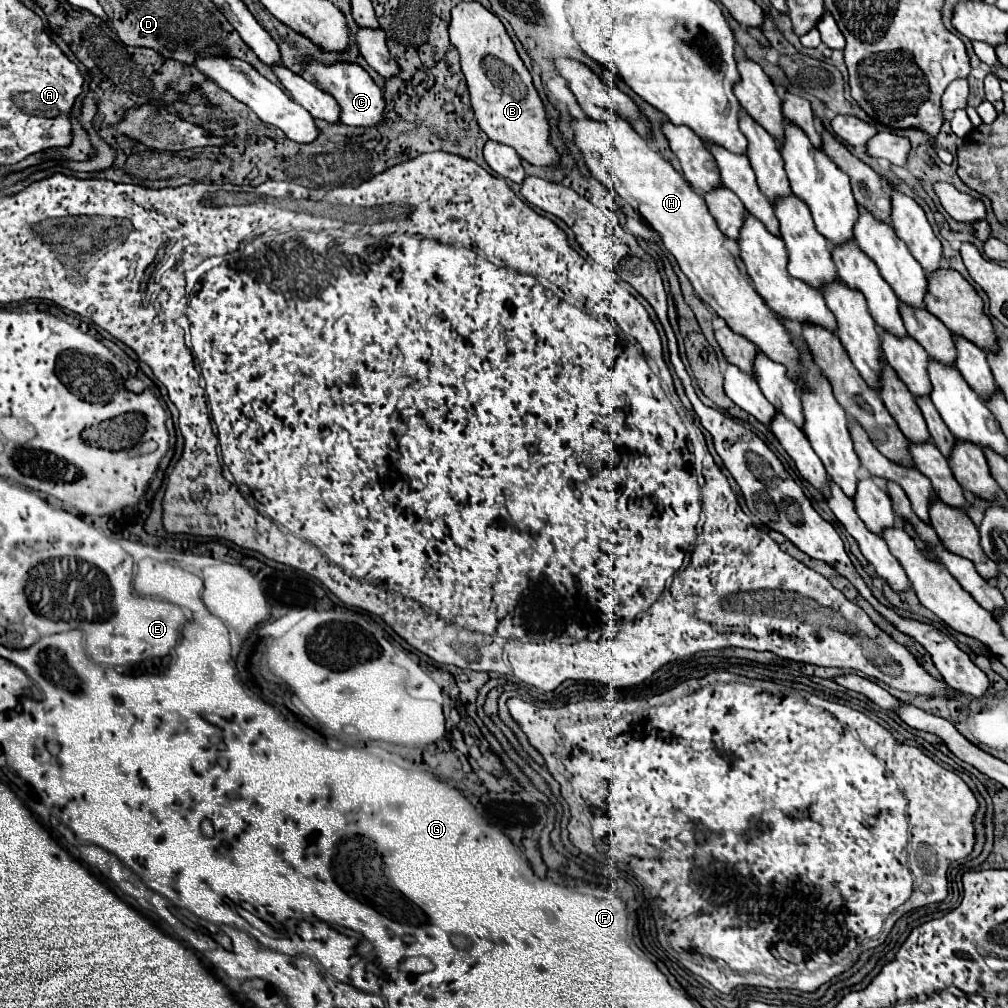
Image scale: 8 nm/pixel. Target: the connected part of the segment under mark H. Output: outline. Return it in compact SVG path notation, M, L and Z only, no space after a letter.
M618 114L604 122L592 118L572 118L570 128L574 144L580 150L590 174L610 192L616 192L624 202L628 202L644 218L644 222L660 234L666 250L678 260L680 270L688 276L696 294L708 302L710 308L722 316L728 326L732 326L732 330L754 342L756 348L760 348L768 358L786 364L790 378L800 382L796 368L798 352L792 346L790 336L778 316L740 274L734 256L722 246L724 234L710 216L704 198L698 196L672 168L672 164L652 150L648 142Z

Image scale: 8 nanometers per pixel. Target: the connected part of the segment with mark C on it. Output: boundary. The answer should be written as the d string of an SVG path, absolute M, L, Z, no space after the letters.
M306 58L302 62L302 76L312 78L320 90L324 90L326 94L332 94L332 98L336 98L336 104L340 106L340 120L344 124L376 126L382 122L382 110L384 110L382 90L374 84L370 74L356 62L324 64L316 58Z

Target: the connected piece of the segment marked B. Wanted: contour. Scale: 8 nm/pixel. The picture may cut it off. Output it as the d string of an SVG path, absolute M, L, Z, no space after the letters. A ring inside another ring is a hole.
M460 2L452 6L448 34L452 46L460 54L460 66L468 84L470 104L478 126L488 134L490 140L512 146L526 162L538 166L554 164L558 160L558 154L548 144L548 122L544 106L532 86L532 76L520 60L502 22L480 2ZM486 58L492 66L484 64Z

